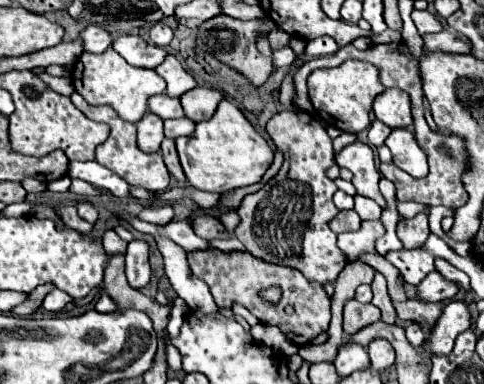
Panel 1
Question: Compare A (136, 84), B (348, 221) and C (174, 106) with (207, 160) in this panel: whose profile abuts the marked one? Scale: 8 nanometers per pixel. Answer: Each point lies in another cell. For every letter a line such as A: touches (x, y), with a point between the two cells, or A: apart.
A: apart
B: apart
C: apart

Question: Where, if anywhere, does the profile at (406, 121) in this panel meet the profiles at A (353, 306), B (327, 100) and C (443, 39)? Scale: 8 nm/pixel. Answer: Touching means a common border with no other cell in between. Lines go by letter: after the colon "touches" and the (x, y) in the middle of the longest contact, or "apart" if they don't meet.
A: apart
B: touches (374, 99)
C: apart

